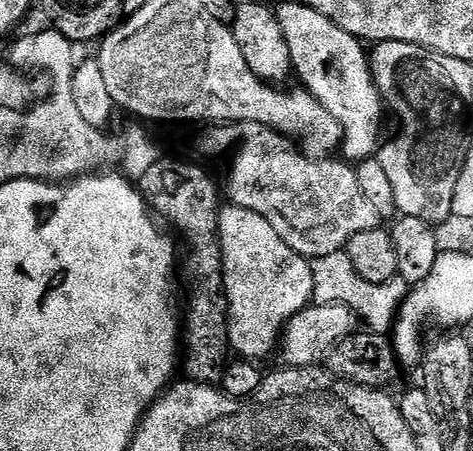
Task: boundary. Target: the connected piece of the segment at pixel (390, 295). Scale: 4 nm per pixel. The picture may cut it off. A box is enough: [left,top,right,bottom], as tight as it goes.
[310,251,409,335]

